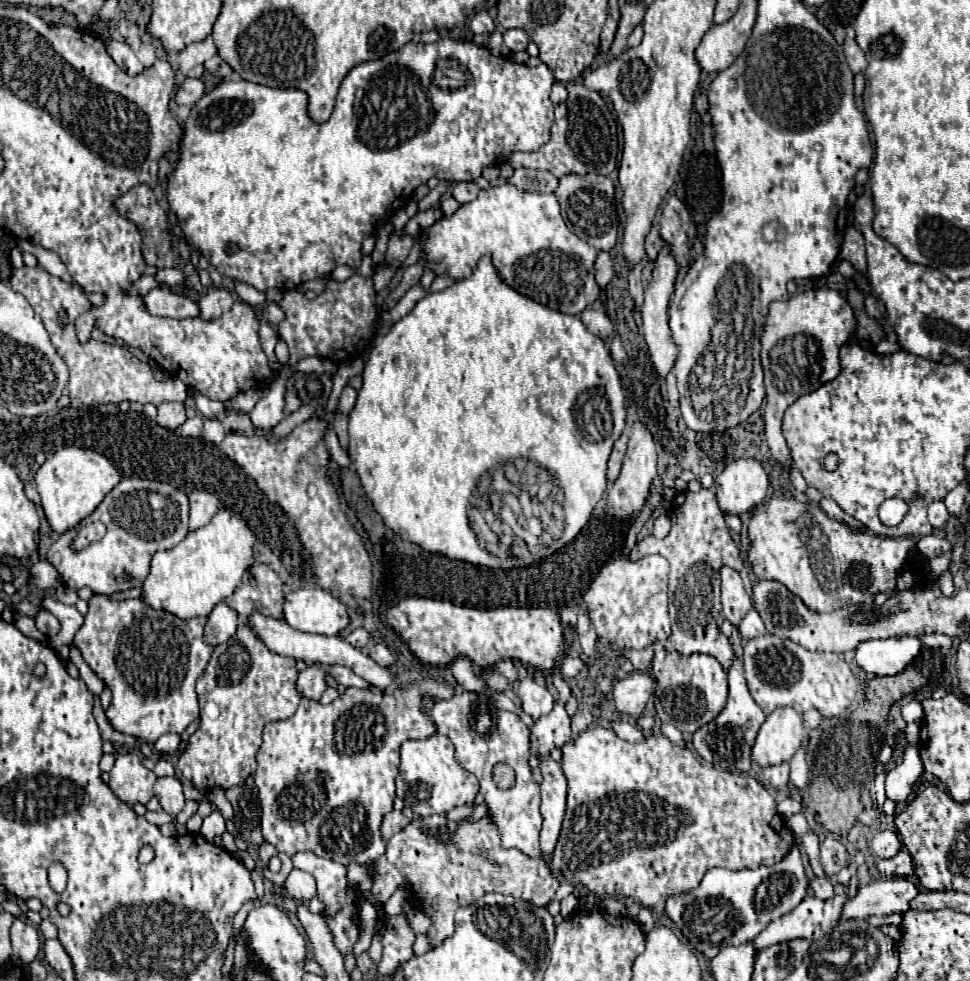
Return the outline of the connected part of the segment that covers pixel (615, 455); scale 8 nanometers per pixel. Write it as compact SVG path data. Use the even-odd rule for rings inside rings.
M622 433L620 439L614 443L614 449L612 449L612 455L608 461L608 485L612 485L616 481L616 477L620 475L620 467L622 467L624 455L626 455L626 443L628 443L626 433Z

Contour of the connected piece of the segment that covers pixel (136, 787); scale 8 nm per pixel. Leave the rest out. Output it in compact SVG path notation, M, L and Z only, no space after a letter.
M134 753L118 755L110 771L112 791L128 805L134 805L134 803L146 805L154 797L154 791L152 791L154 781L156 781L154 771L146 769L142 765L142 757Z

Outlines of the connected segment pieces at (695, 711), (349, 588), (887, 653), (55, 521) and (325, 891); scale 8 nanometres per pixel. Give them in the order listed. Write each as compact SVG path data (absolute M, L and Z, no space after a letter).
M658 651L666 653L666 659L660 667L660 671L654 675L658 679L658 691L654 693L654 707L656 715L664 723L672 723L676 729L682 733L694 733L702 725L710 723L726 705L728 699L728 681L726 681L726 671L722 665L710 657L710 655L680 655L676 651Z
M330 413L326 419L308 419L300 423L278 445L264 437L244 437L238 433L226 435L218 445L232 461L244 467L244 471L256 479L256 485L268 495L270 503L280 505L294 521L300 543L308 555L312 555L312 569L308 579L322 589L336 593L348 593L354 597L372 597L372 565L366 549L360 543L358 533L340 509L338 495L326 477L330 455L324 445L324 427L334 419Z
M890 637L864 641L854 651L854 663L874 675L898 675L924 649L918 637Z
M64 447L48 457L48 461L36 471L34 479L48 525L56 533L66 533L82 519L86 519L102 503L102 499L120 483L122 477L104 455L98 455L88 449Z
M312 851L296 853L292 857L292 861L294 861L296 869L302 869L302 871L310 873L316 879L316 897L324 903L325 911L322 915L326 915L326 925L330 927L330 933L334 937L334 945L338 947L338 951L342 955L352 953L354 943L362 935L360 891L352 883L348 883L348 879L346 879L346 867L342 863L334 863L332 859L322 859L318 855L314 855Z

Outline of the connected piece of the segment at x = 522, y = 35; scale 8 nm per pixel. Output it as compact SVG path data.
M506 29L506 35L504 35L504 43L510 51L526 51L528 43L530 43L530 37L526 35L526 31L522 29Z

